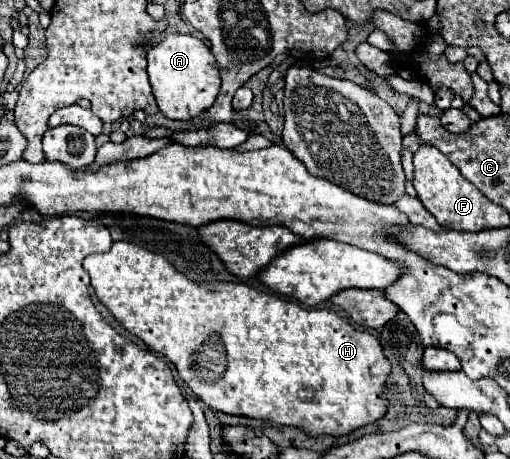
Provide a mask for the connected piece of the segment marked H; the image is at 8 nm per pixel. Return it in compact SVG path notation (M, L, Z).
M114 242L112 248L104 254L92 254L86 256L84 260L84 270L90 274L92 278L92 286L96 296L100 298L100 302L116 316L116 320L130 330L132 334L136 334L152 352L158 352L162 356L166 356L176 368L178 374L182 378L182 382L186 382L186 386L192 390L194 396L198 396L200 400L204 400L214 412L226 412L226 414L238 414L238 416L248 416L248 418L264 418L264 420L272 420L278 424L288 424L288 426L298 426L308 434L330 434L330 436L342 436L352 432L354 428L366 426L376 422L378 418L382 418L386 414L386 400L382 398L382 386L386 384L388 372L390 372L390 362L386 360L386 356L382 354L382 346L380 342L364 330L356 330L350 322L346 322L342 316L338 316L338 312L334 312L332 308L314 308L314 310L306 310L304 306L274 296L274 294L266 294L256 290L254 286L242 284L242 282L194 282L188 276L184 276L182 272L178 272L174 268L174 264L170 260L166 260L162 254L150 252L134 242Z

